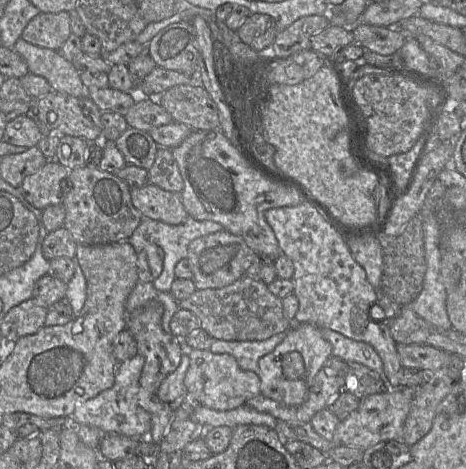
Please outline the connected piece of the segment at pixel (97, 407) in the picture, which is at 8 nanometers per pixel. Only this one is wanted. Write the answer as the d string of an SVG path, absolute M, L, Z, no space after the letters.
M136 354L133 358L117 365L115 383L96 397L87 400L70 417L70 425L91 425L104 434L118 434L132 439L144 439L151 431L151 416L138 403L140 375L144 365L144 357Z

